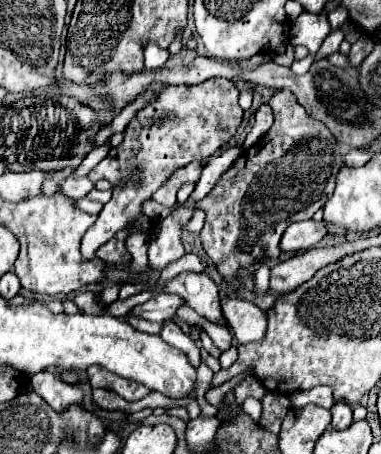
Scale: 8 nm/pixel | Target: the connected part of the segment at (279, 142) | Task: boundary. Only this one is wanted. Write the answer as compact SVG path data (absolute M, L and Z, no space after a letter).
M289 89L277 91L268 104L274 115L269 133L265 133L253 147L243 151L241 157L219 177L215 187L195 203L195 207L203 207L207 215L205 227L201 229L201 245L207 257L217 265L223 279L233 287L237 283L239 269L259 261L279 259L281 233L287 229L287 225L313 217L313 213L327 203L327 197L331 197L335 189L335 175L343 167L343 155L331 131L321 121L315 121L313 117L307 119L307 111L297 103Z

